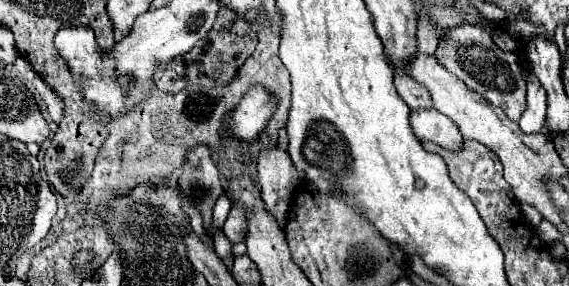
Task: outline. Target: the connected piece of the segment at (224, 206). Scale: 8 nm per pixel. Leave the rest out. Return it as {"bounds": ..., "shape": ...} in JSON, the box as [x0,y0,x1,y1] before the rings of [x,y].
{"bounds":[212,196,232,228],"shape":[[[220,196],[218,202],[216,202],[216,206],[214,206],[214,218],[212,218],[212,224],[214,224],[216,228],[222,228],[224,220],[226,220],[226,216],[228,216],[228,212],[230,212],[230,208],[232,208],[230,200],[228,200],[226,196]]]}

